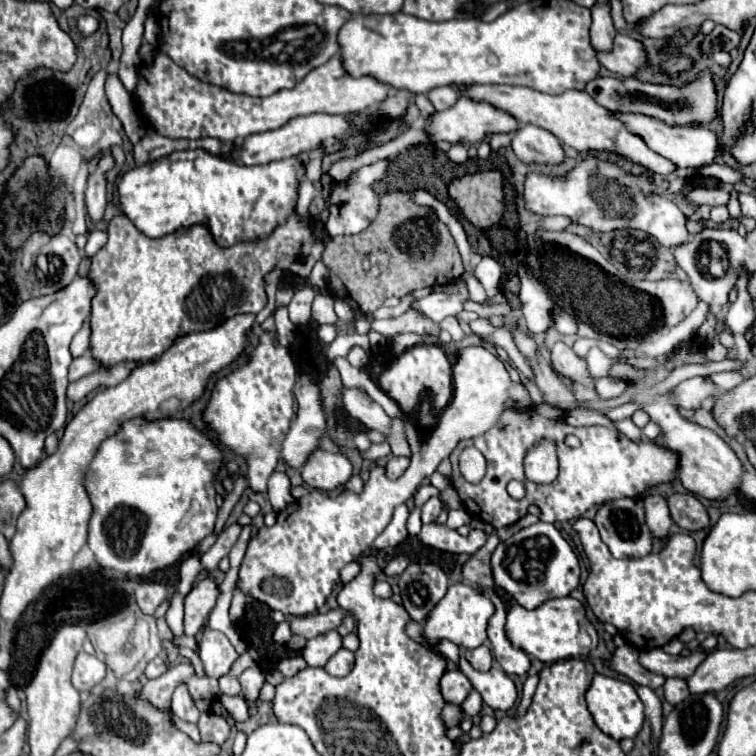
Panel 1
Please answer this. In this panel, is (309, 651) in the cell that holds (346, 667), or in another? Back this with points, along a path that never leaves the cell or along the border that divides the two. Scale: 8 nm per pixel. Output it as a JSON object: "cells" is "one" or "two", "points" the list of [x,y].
{"cells":"two","points":[[324,668],[330,657],[335,655],[336,651],[343,646]]}

